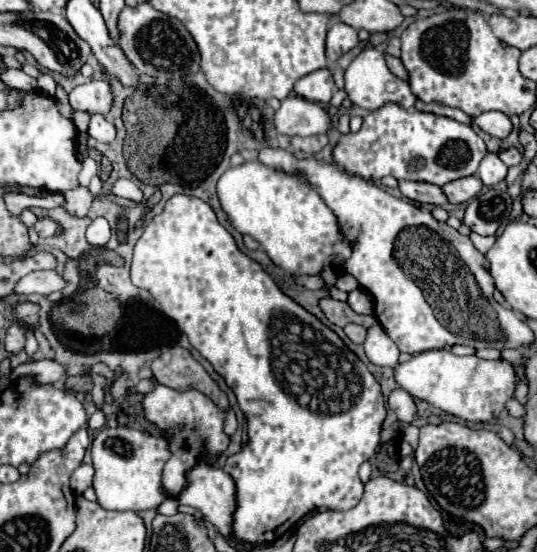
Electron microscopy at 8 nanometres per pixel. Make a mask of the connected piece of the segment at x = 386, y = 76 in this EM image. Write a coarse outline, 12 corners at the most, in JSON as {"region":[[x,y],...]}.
{"region":[[364,49],[346,69],[344,91],[368,111],[416,103],[382,51]]}

